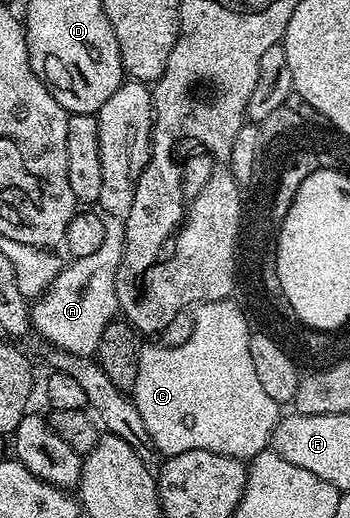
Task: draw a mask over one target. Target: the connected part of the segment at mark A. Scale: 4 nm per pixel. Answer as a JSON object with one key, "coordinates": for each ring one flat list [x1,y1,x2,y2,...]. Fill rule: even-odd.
{"coordinates":[[96,249,90,255,74,258,71,263,71,266,58,273,45,295,30,306,30,324,59,350,92,356,105,327,116,318,120,308,117,273,121,257,117,249]]}

